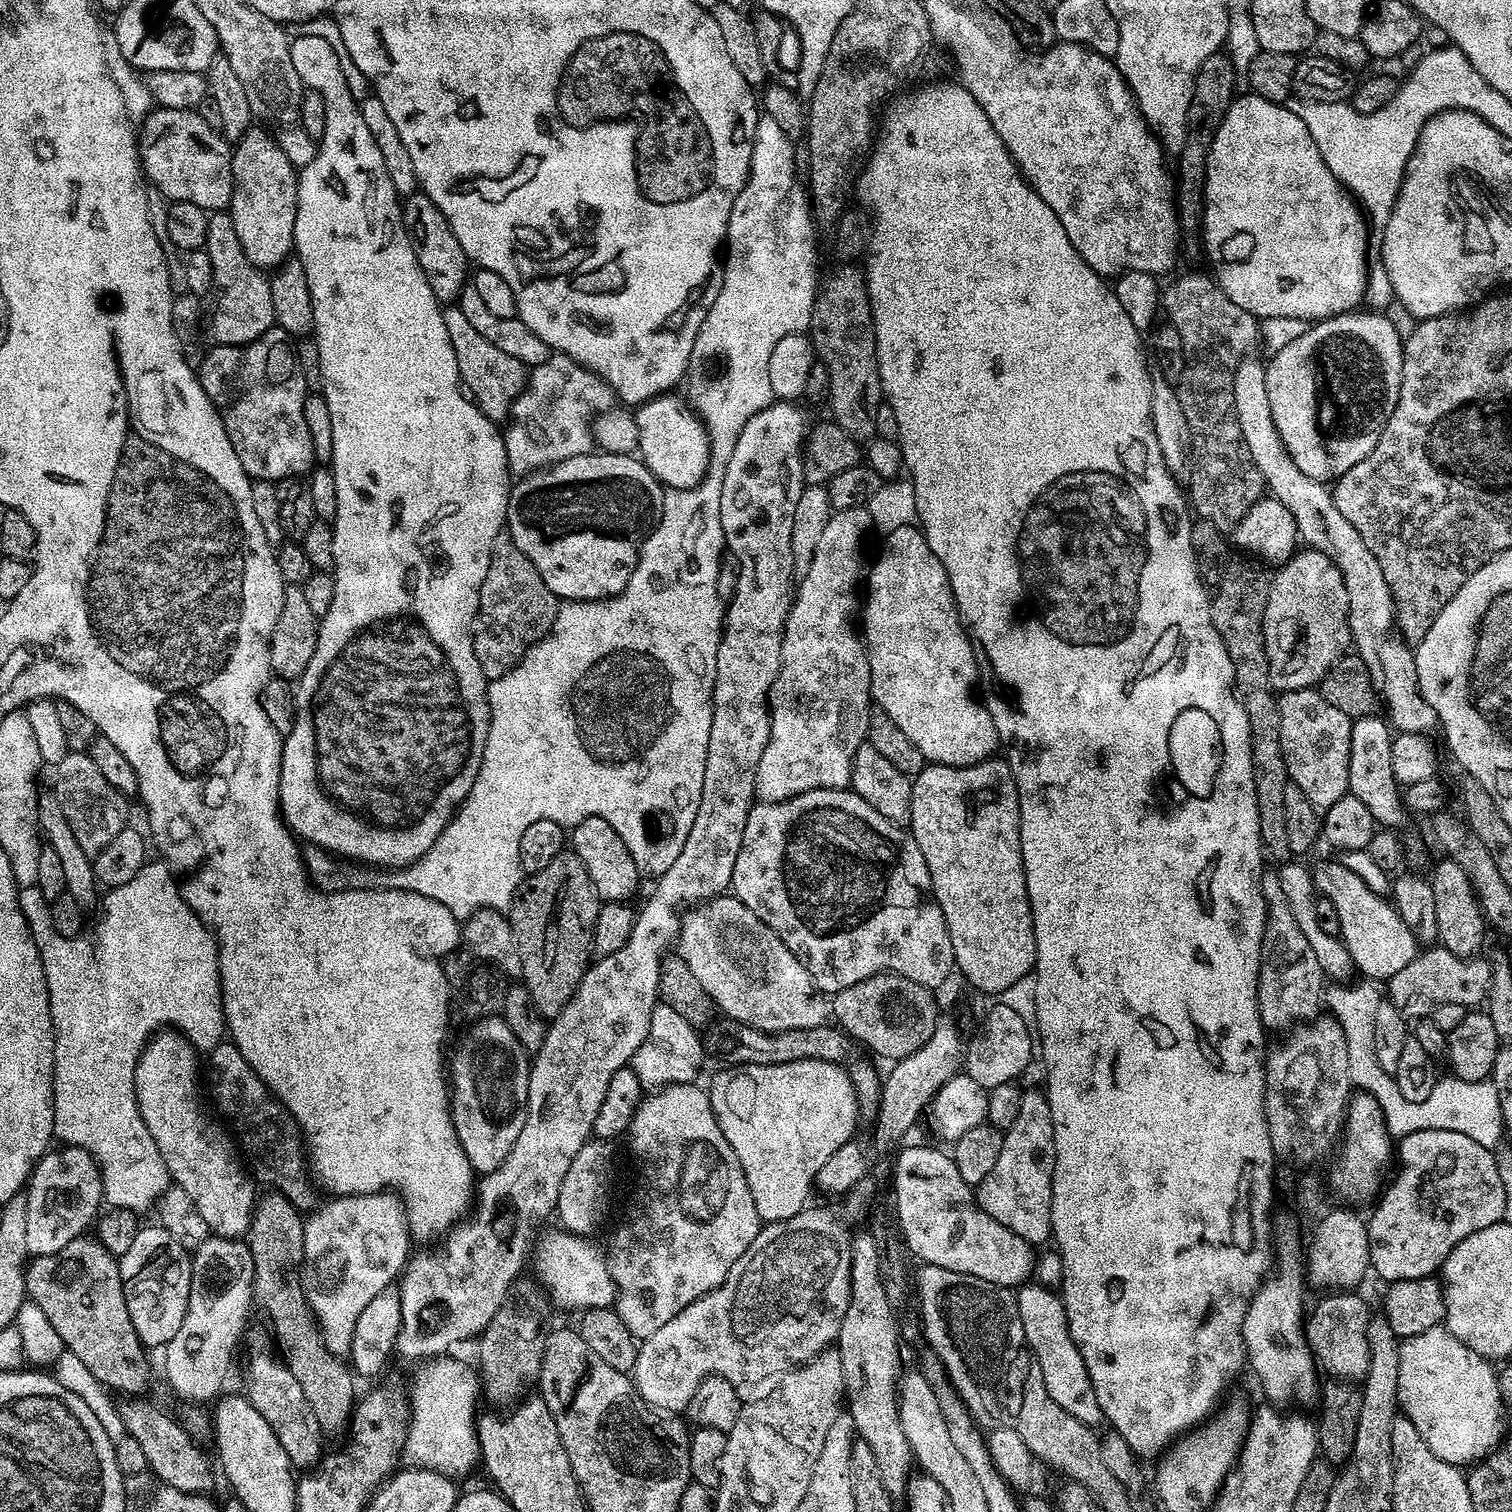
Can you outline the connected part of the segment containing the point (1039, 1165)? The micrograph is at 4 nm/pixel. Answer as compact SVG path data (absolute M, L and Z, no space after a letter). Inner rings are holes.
M1021 1091L1018 1115L1003 1133L998 1162L975 1189L977 1204L990 1218L1005 1221L1010 1230L1039 1246L1052 1236L1052 1175L1054 1174L1054 1122L1043 1091Z

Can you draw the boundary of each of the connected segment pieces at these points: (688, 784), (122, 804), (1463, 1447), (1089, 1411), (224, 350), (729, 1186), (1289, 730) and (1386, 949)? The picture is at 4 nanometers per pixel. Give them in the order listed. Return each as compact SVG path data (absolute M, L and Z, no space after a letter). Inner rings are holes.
M761 115L756 135L752 137L752 161L748 171L748 180L744 183L744 189L734 198L734 206L730 210L730 222L728 223L728 239L726 241L726 255L723 257L724 277L722 286L718 290L718 298L714 298L714 306L706 314L702 326L696 335L694 342L693 357L704 360L712 360L717 356L724 360L724 369L716 376L716 381L705 390L700 396L700 408L698 415L704 421L705 428L708 429L708 441L712 447L712 462L710 471L705 476L701 484L695 484L693 488L673 488L665 491L664 509L662 518L658 526L645 540L640 548L640 561L634 568L634 574L626 586L616 596L610 596L602 600L565 600L557 607L555 629L548 633L543 640L538 641L535 646L518 661L510 671L502 678L491 681L488 685L488 737L486 738L486 750L482 754L482 766L478 770L478 776L484 776L482 770L486 766L494 766L496 774L492 780L496 780L496 802L492 804L488 812L488 804L480 804L480 812L472 812L472 804L462 801L456 810L456 815L452 821L442 830L442 834L422 854L420 860L408 865L407 868L395 870L376 870L372 876L371 883L378 888L405 888L414 894L426 894L426 898L434 898L450 910L456 919L463 922L468 917L474 915L479 908L494 908L504 910L511 905L512 897L515 896L517 885L508 884L508 880L519 881L522 876L520 867L520 843L522 834L526 834L526 826L534 822L534 818L554 818L554 822L562 823L562 818L566 812L581 812L586 816L605 816L613 824L614 830L620 832L620 836L626 838L654 838L650 827L644 823L644 816L652 816L655 812L661 812L668 816L672 823L671 834L660 834L655 837L659 844L682 844L686 834L690 834L690 826L694 826L694 814L698 814L698 800L702 798L702 778L706 774L706 750L710 746L710 718L712 717L712 695L714 694L714 678L716 677L716 663L718 662L718 646L720 645L720 633L724 626L725 605L718 598L718 570L720 569L720 558L726 551L724 543L724 531L722 530L722 518L720 517L720 491L724 481L724 466L730 462L730 454L734 454L734 446L738 442L738 434L742 434L742 426L758 414L768 404L773 403L774 397L770 390L770 354L782 338L791 332L807 333L812 326L812 307L818 295L818 276L816 280L816 236L812 233L814 229L814 217L810 211L810 197L805 185L796 181L796 148L797 145L790 138L786 138L786 133L774 122L774 118ZM448 848L460 848L460 864L452 864L452 852Z
M68 752L64 756L54 772L52 794L58 798L62 814L65 815L74 838L82 846L82 850L94 858L127 827L130 802L125 794L110 786L108 776L99 773L98 766L87 753Z
M1443 1326L1401 1339L1396 1403L1403 1416L1414 1422L1414 1430L1422 1434L1430 1450L1434 1450L1438 1458L1457 1466L1483 1460L1489 1452L1500 1447L1506 1435L1504 1399L1500 1397L1500 1377L1493 1361L1474 1354L1470 1346L1458 1342L1458 1338Z
M1035 1282L1025 1283L1015 1293L1015 1297L1018 1314L1022 1318L1024 1343L1032 1351L1036 1365L1042 1370L1042 1378L1046 1382L1046 1390L1050 1390L1050 1398L1054 1398L1054 1402L1058 1402L1058 1406L1062 1406L1066 1414L1074 1414L1078 1422L1099 1425L1102 1417L1098 1394L1094 1394L1094 1386L1082 1362L1082 1354L1078 1354L1078 1346L1070 1338L1063 1299L1053 1289L1044 1288Z
M276 334L260 336L249 344L217 344L209 347L204 361L198 364L198 375L202 390L210 398L216 412L222 418L226 434L238 454L238 462L253 481L291 480L311 473L316 455L310 442L310 430L306 430L304 400L310 394L300 373L293 345Z
M696 1082L668 1084L662 1089L645 1095L644 1099L640 1101L638 1110L626 1133L628 1148L632 1151L632 1156L636 1159L637 1164L636 1193L632 1196L628 1217L613 1230L612 1237L608 1240L608 1248L606 1244L606 1259L612 1281L616 1283L614 1310L622 1318L622 1322L626 1322L626 1330L630 1330L630 1334L637 1338L654 1334L654 1330L666 1326L666 1322L670 1322L670 1318L674 1318L674 1314L682 1314L682 1310L686 1310L686 1306L690 1306L690 1302L702 1298L707 1292L717 1288L726 1278L726 1274L730 1274L734 1262L738 1262L738 1258L742 1258L742 1254L746 1254L746 1250L750 1250L750 1242L754 1242L754 1238L762 1227L758 1210L754 1210L754 1198L750 1198L750 1186L746 1186L744 1167L738 1162L734 1150L730 1150L730 1142L726 1142L726 1134L722 1134L722 1130L718 1126L707 1091L703 1087L700 1089L698 1085L699 1083Z
M1315 687L1279 693L1276 708L1280 712L1280 741L1288 779L1310 798L1310 806L1323 814L1338 798L1349 795L1353 717L1342 714L1338 706L1330 706Z
M1336 858L1324 860L1312 868L1315 891L1334 902L1338 910L1339 937L1352 959L1353 969L1372 982L1387 982L1418 955L1418 945L1410 926L1402 922L1398 910L1385 897L1379 896L1358 874L1342 866Z

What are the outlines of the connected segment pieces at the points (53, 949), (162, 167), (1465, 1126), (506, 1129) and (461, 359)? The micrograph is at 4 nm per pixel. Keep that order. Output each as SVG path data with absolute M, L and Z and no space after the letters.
M149 859L130 878L130 882L122 882L122 886L109 888L103 893L104 913L100 916L100 921L96 924L96 941L92 944L92 952L88 949L88 944L84 938L73 938L58 934L54 930L50 915L50 901L44 897L42 890L35 886L30 888L20 888L20 909L30 926L30 934L34 938L34 946L38 946L38 954L42 958L42 970L46 974L47 1000L50 1002L50 1018L52 1019L52 1029L56 1035L54 1042L54 1070L52 1071L52 1105L54 1106L54 1126L52 1135L61 1145L84 1148L95 1157L100 1166L100 1177L104 1182L103 1203L108 1208L121 1208L130 1210L137 1214L151 1209L156 1201L163 1196L164 1191L170 1187L170 1177L168 1167L154 1142L150 1138L150 1130L146 1130L146 1122L140 1117L140 1107L136 1101L136 1067L140 1061L142 1050L148 1045L148 1041L157 1032L164 1029L172 1029L185 1036L197 1050L211 1050L221 1043L226 1036L226 1025L224 1022L224 1003L222 1002L222 990L220 989L220 967L216 957L216 937L213 929L201 922L198 914L190 910L190 906L182 898L177 877L163 859Z
M153 107L138 128L140 167L147 183L169 201L194 202L209 213L232 203L232 149L217 129L202 122L199 111Z
M1332 982L1327 985L1324 1004L1327 1011L1335 1016L1338 1026L1346 1034L1346 1058L1350 1062L1350 1078L1357 1089L1369 1092L1380 1104L1384 1112L1384 1121L1388 1127L1388 1135L1399 1138L1406 1134L1414 1134L1414 1130L1454 1130L1458 1134L1466 1134L1466 1138L1478 1142L1478 1146L1499 1149L1500 1140L1505 1139L1502 1106L1498 1102L1498 1090L1491 1079L1478 1082L1462 1082L1457 1076L1448 1074L1446 1078L1437 1079L1436 1088L1430 1090L1430 1098L1426 1102L1406 1102L1402 1094L1398 1094L1395 1079L1378 1066L1375 1051L1370 1050L1370 1042L1374 1038L1374 1014L1382 999L1375 983L1348 984L1352 982Z
M503 1015L481 1016L460 1040L456 1053L450 1056L450 1107L452 1125L458 1134L458 1142L472 1166L473 1173L487 1174L498 1170L506 1162L506 1154L514 1150L522 1126L526 1126L528 1113L528 1069L530 1053L514 1038L514 1030L504 1020Z
M459 306L445 307L444 321L446 334L450 334L450 346L454 346L454 354L458 358L460 379L467 395L491 420L507 421L512 411L512 403L526 383L526 366L518 362L518 358L510 358L510 354L498 350L498 346L486 342L486 338L482 338L482 334L478 334L478 330L470 326L470 321L462 315Z

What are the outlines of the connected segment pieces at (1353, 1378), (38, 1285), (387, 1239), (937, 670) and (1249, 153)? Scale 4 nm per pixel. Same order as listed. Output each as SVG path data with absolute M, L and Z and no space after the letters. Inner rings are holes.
M1332 1290L1316 1304L1316 1309L1309 1311L1304 1326L1304 1336L1315 1356L1317 1365L1328 1371L1329 1377L1349 1382L1363 1381L1370 1366L1370 1348L1366 1342L1366 1326L1370 1309L1360 1296L1352 1290Z
M95 1235L79 1236L74 1238L74 1242L66 1242L66 1246L54 1254L35 1257L24 1269L24 1291L31 1303L37 1304L42 1314L50 1318L50 1326L58 1330L58 1338L62 1338L65 1349L79 1357L104 1388L113 1393L125 1392L123 1395L128 1398L140 1398L147 1393L144 1391L148 1388L152 1372L148 1369L148 1356L144 1353L147 1352L146 1346L134 1330L134 1322L126 1306L120 1261L100 1244Z
M385 1190L374 1194L357 1196L336 1196L329 1204L321 1203L304 1220L304 1294L310 1310L316 1316L326 1346L333 1356L340 1358L352 1347L354 1326L358 1324L358 1314L378 1298L378 1294L389 1291L394 1281L403 1273L410 1255L408 1219L404 1213L404 1201L395 1191Z
M898 526L898 530L894 530L888 536L883 537L882 543L884 545L881 546L876 561L873 564L871 561L870 571L866 576L866 599L862 604L862 639L870 662L870 682L872 683L872 699L875 707L887 714L890 722L894 722L894 726L898 726L898 730L902 730L902 734L906 734L906 738L910 738L910 742L914 742L914 746L918 746L918 750L922 750L925 761L933 764L945 764L951 768L965 768L971 764L987 760L995 753L992 751L998 748L1000 735L996 732L996 727L987 707L981 701L979 704L976 701L975 694L972 693L976 688L976 656L978 660L978 652L974 647L972 637L968 635L968 630L964 627L964 622L960 618L960 611L950 586L950 578L946 574L942 562L938 562L934 550L930 550L923 531L919 527Z
M1255 94L1237 95L1230 110L1222 118L1222 126L1218 126L1218 134L1214 134L1214 142L1210 146L1208 165L1206 166L1206 194L1204 195L1204 231L1202 233L1202 248L1206 253L1206 260L1212 263L1211 271L1220 288L1242 310L1252 316L1263 318L1302 318L1309 322L1326 320L1330 316L1340 316L1344 312L1351 312L1357 307L1359 300L1365 299L1368 291L1368 232L1370 224L1361 207L1352 197L1352 193L1340 183L1334 174L1330 174L1330 166L1318 154L1318 146L1310 138L1310 130L1302 123L1298 114L1291 112L1283 103L1276 103Z

